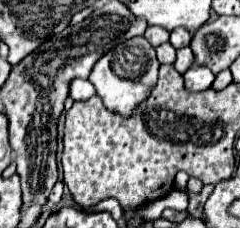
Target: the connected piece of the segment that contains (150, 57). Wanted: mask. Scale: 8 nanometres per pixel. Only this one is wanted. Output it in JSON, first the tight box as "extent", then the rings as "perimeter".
{"extent":[89,37,161,115],"perimeter":[[[135,37],[135,39],[129,39],[121,45],[117,45],[109,53],[105,53],[95,63],[95,67],[89,75],[89,81],[95,85],[97,95],[103,99],[105,105],[109,105],[109,109],[123,113],[123,115],[131,115],[135,105],[145,101],[149,95],[149,89],[157,83],[159,65],[161,63],[157,61],[155,47],[145,37]]]}

